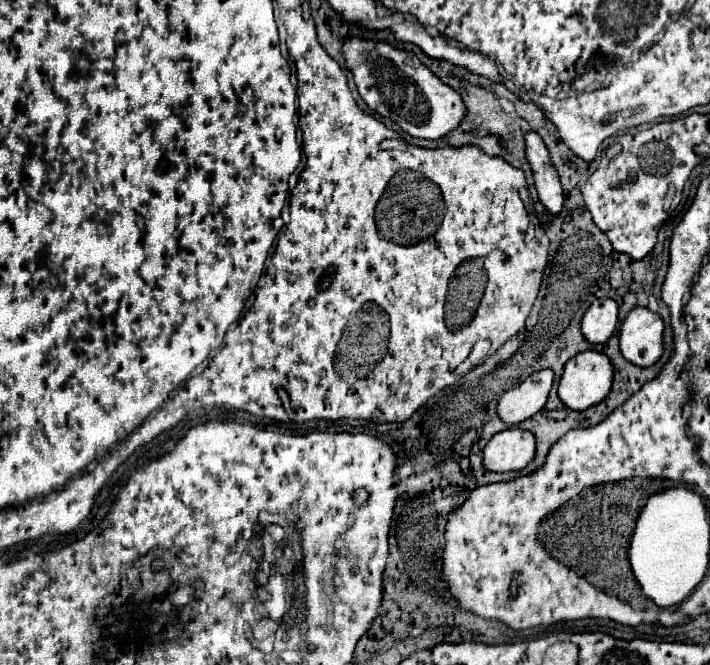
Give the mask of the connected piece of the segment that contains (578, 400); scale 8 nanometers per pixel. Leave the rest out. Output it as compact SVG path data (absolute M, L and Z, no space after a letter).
M583 351L575 355L563 371L559 383L561 401L575 411L589 409L603 401L613 385L613 365L599 351Z

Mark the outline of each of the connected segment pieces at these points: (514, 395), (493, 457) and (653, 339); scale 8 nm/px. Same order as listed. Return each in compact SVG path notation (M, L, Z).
M541 369L533 373L527 381L523 381L519 387L507 391L497 405L499 417L509 425L517 425L539 413L547 403L553 379L553 369Z
M507 429L497 433L483 451L483 465L489 471L521 471L535 459L535 435L527 429Z
M635 307L619 329L621 353L639 367L651 367L663 355L663 319L647 307Z

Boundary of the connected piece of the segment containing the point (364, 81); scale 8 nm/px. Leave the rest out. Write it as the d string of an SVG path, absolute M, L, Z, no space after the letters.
M353 37L345 41L343 55L365 103L381 117L395 121L411 137L441 139L465 119L467 107L463 97L435 77L415 53L395 49L389 43L373 43Z

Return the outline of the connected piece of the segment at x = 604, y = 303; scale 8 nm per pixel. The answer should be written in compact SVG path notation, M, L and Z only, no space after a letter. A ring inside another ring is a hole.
M597 299L593 305L587 309L583 321L581 321L581 331L585 339L593 345L609 341L609 337L615 333L619 323L619 305L613 299Z

